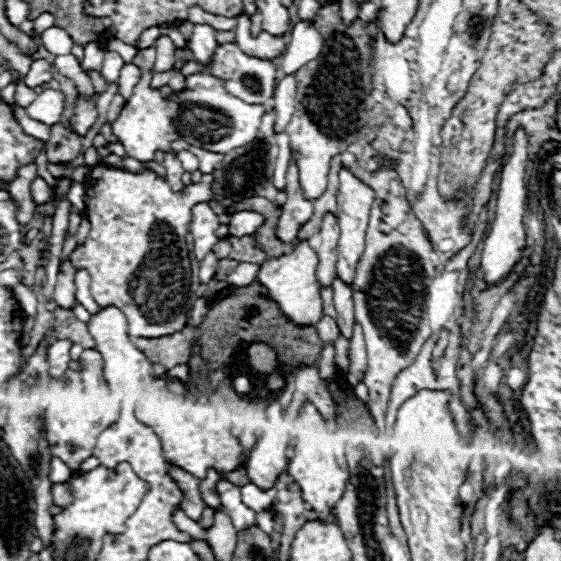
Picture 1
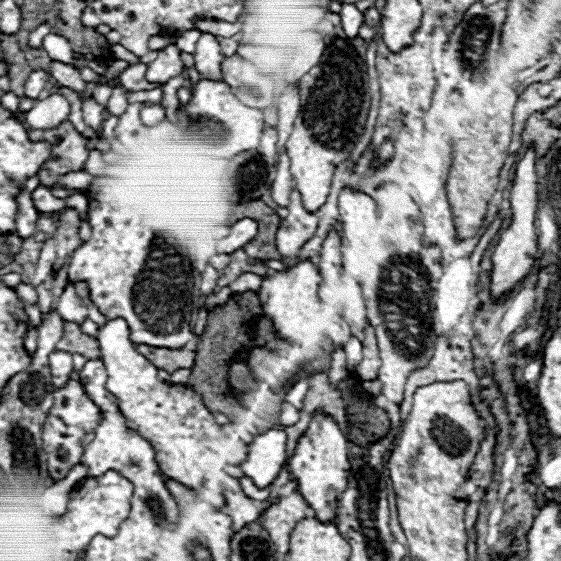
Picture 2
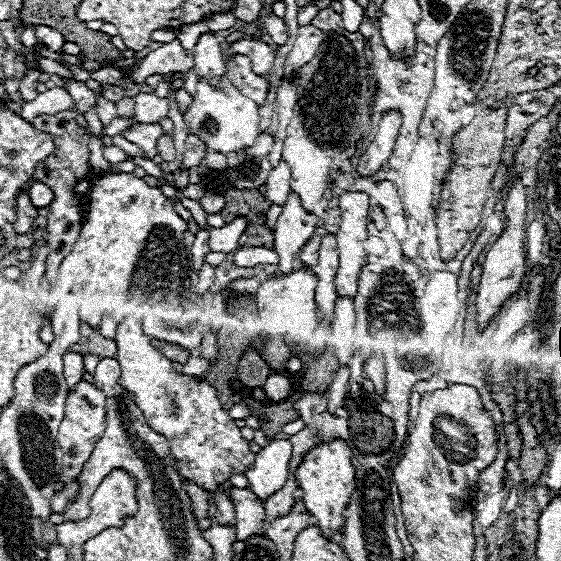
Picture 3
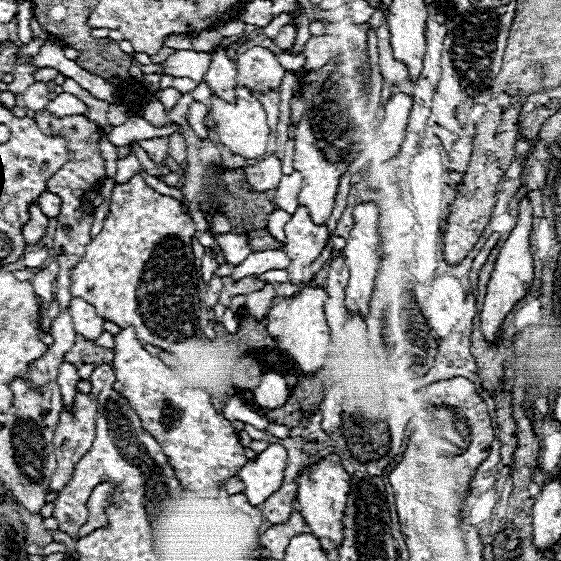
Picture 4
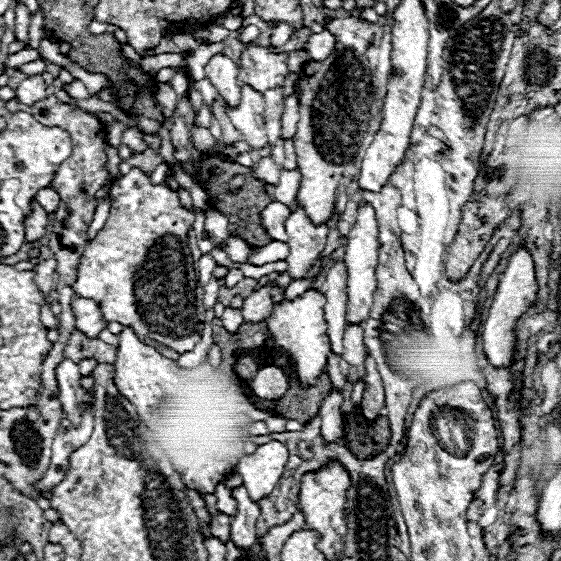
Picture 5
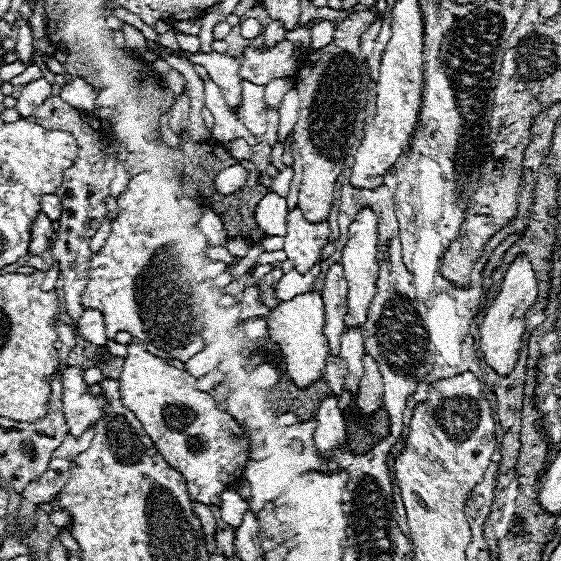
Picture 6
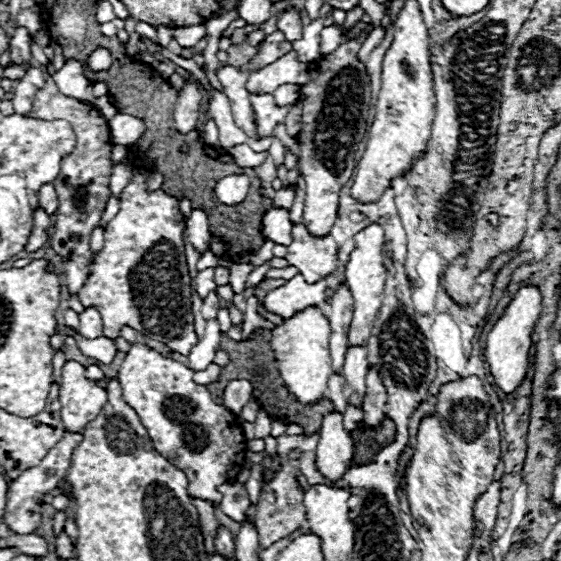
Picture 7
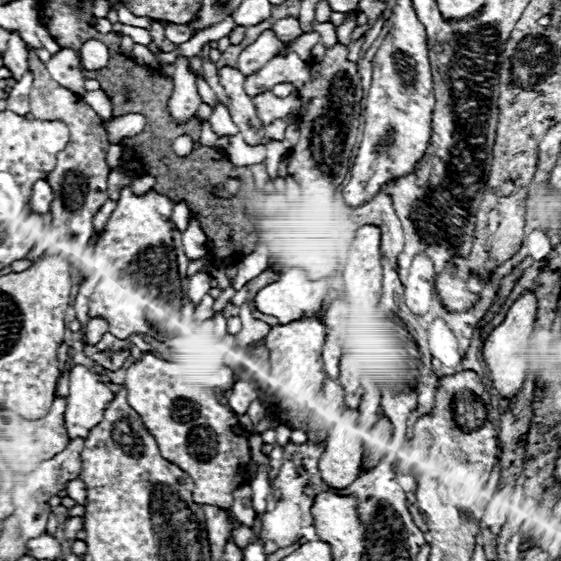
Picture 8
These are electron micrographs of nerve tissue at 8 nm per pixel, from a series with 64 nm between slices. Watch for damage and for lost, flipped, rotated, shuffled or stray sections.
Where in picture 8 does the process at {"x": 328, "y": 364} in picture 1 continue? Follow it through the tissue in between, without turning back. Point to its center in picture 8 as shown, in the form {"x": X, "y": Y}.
{"x": 343, "y": 461}

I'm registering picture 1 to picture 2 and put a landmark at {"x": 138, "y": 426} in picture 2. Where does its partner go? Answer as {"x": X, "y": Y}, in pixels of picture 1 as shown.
{"x": 149, "y": 418}

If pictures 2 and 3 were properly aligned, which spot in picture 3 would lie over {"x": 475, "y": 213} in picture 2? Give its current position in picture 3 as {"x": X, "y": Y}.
{"x": 463, "y": 218}

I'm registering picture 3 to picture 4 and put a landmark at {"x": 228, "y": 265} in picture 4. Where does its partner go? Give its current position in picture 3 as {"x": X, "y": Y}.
{"x": 219, "y": 258}

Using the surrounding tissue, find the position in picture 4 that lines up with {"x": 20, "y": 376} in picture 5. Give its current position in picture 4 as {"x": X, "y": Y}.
{"x": 21, "y": 382}

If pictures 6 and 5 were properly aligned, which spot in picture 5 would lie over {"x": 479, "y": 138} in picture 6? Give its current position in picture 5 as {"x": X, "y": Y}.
{"x": 482, "y": 146}

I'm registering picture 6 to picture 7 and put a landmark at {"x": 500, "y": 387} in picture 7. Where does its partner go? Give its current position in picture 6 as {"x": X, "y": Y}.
{"x": 497, "y": 379}

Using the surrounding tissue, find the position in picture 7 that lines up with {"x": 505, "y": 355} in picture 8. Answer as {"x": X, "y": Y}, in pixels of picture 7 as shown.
{"x": 510, "y": 358}

